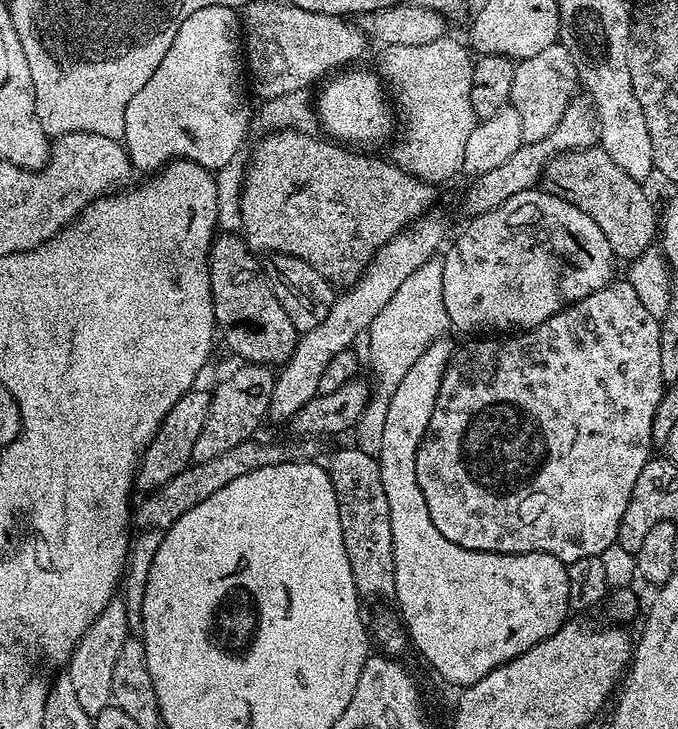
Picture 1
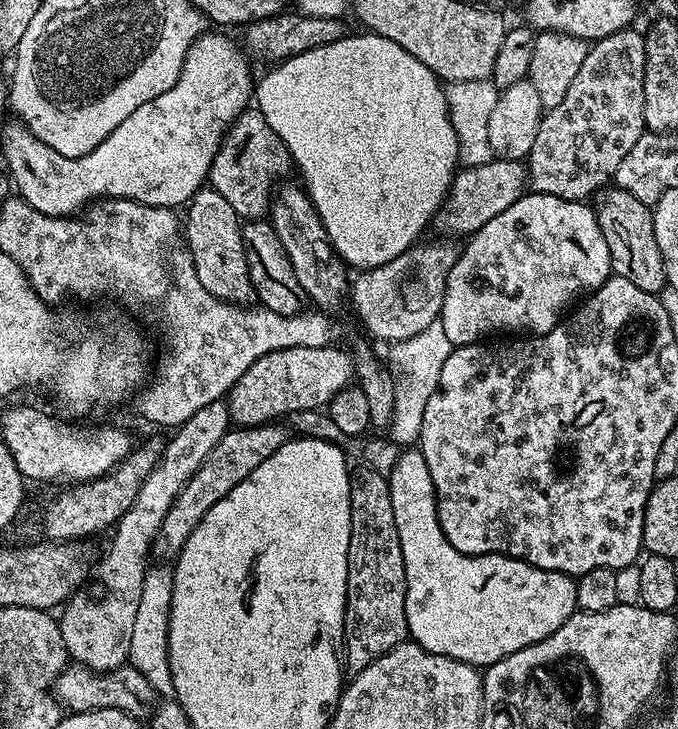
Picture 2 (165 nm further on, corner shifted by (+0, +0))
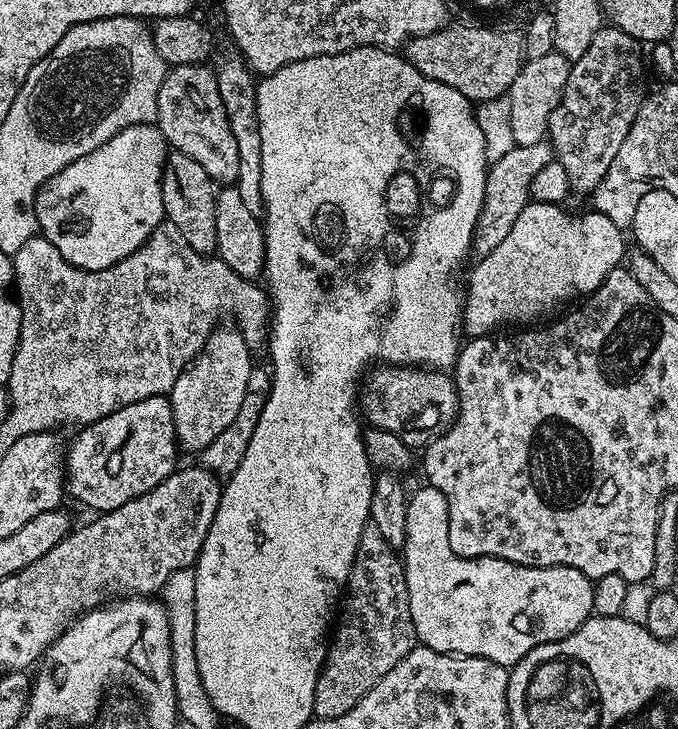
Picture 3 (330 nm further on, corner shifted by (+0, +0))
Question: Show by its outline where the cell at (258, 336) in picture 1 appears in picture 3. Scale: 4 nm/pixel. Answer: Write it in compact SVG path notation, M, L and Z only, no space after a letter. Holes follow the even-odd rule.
M172 150L168 153L168 159L164 161L164 173L162 174L162 206L167 223L178 226L182 238L186 238L193 250L205 254L215 253L216 231L214 230L214 206L216 205L217 185L186 154Z

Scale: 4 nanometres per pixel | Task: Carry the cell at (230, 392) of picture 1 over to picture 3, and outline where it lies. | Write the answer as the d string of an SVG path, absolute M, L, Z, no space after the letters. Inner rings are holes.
M384 364L367 373L358 396L358 408L371 427L386 430L409 448L420 450L455 422L460 399L455 379L447 371L427 366Z

